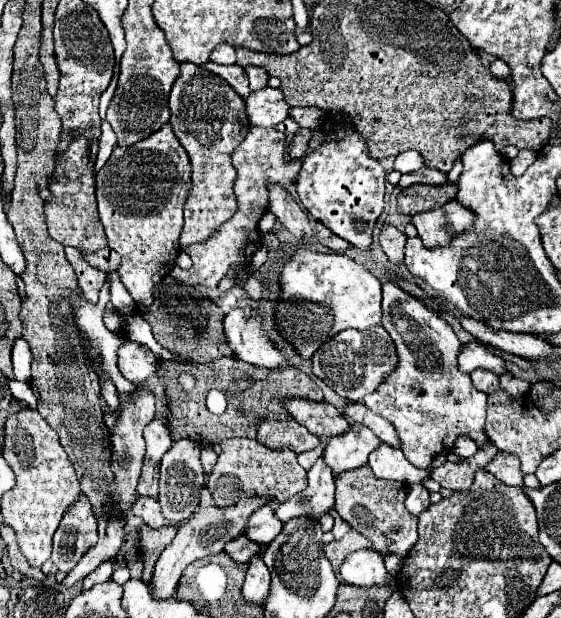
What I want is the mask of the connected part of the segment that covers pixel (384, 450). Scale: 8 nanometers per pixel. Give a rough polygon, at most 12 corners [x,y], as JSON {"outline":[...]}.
{"outline":[[387,444],[369,456],[381,478],[421,484],[429,470],[415,468],[401,450]]}

